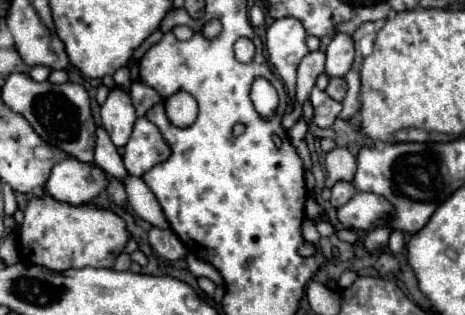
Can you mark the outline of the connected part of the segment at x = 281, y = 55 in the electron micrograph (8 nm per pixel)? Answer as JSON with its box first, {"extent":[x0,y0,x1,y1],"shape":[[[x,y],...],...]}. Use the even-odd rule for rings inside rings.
{"extent":[265,17,309,103],"shape":[[[293,17],[277,19],[267,29],[265,47],[269,53],[269,61],[281,75],[293,103],[295,103],[297,65],[309,53],[309,49],[305,45],[305,37],[307,37],[307,33],[305,33],[303,25]]]}

